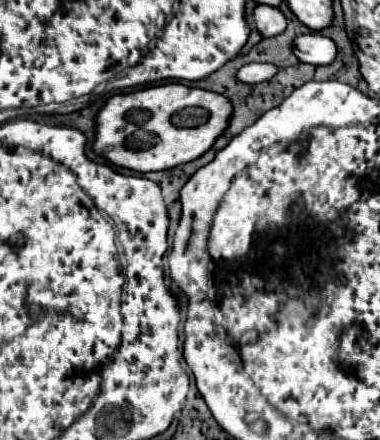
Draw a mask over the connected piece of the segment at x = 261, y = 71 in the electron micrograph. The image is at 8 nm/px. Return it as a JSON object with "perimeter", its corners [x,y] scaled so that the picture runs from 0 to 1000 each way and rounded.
{"perimeter":[[[650,143],[650,148],[639,148],[624,161],[624,180],[634,189],[671,193],[671,189],[708,184],[724,166],[729,166],[729,152],[718,152],[718,148],[703,148],[703,143]]]}

